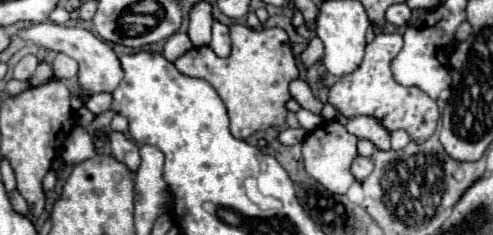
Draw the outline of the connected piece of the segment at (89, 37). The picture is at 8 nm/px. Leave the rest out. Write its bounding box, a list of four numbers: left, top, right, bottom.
[17,21,123,97]

